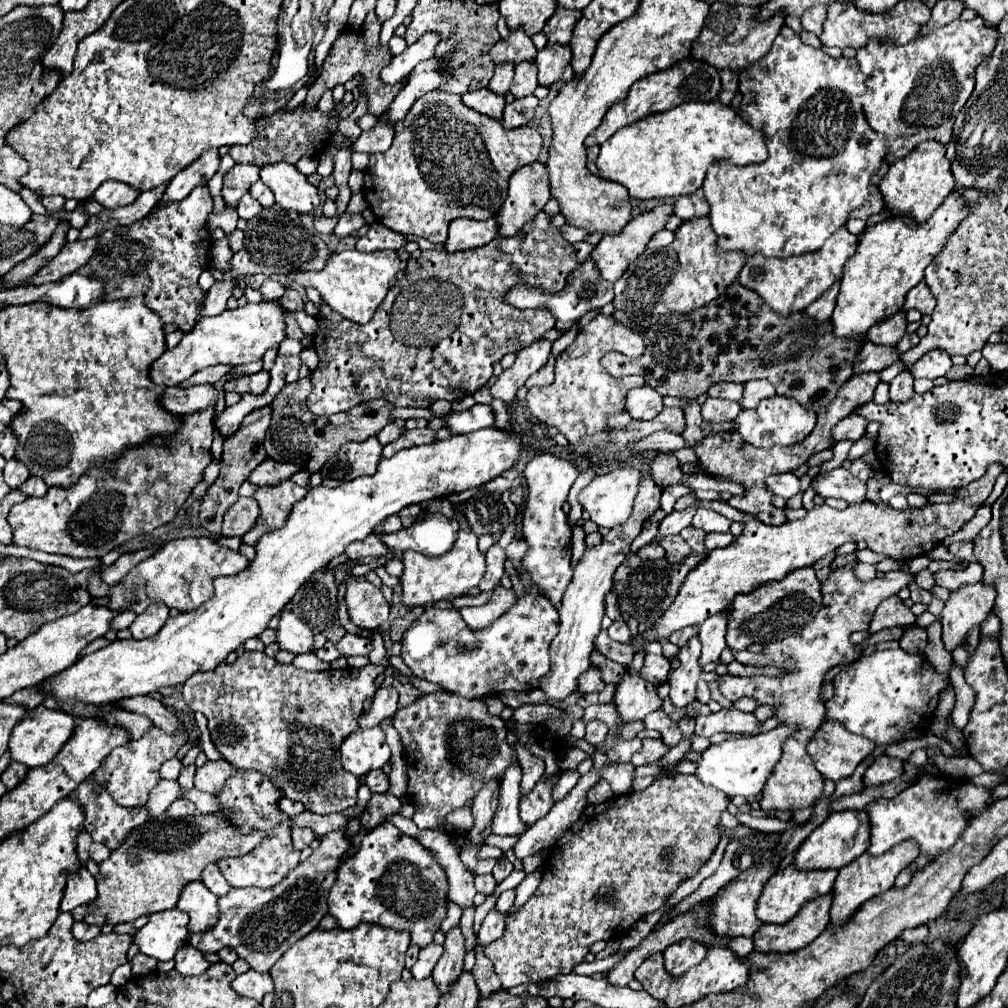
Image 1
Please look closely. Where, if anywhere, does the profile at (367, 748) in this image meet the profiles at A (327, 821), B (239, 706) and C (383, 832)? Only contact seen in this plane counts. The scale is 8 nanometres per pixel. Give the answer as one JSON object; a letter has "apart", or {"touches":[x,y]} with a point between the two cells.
{"A":"apart","B":{"touches":[340,757]},"C":"apart"}

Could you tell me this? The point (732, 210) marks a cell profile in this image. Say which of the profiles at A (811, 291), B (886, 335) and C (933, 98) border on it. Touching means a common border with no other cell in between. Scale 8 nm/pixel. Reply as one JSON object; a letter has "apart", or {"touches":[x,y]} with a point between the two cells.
{"A":{"touches":[796,254]},"B":"apart","C":{"touches":[863,112]}}

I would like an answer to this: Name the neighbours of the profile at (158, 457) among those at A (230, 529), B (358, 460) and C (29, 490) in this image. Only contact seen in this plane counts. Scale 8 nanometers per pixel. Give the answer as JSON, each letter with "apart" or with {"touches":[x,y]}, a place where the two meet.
{"A":"apart","B":"apart","C":{"touches":[38,497]}}

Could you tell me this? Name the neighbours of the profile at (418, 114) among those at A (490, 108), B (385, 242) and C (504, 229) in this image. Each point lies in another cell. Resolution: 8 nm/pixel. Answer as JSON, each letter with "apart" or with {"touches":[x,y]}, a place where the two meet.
{"A":{"touches":[477,112]},"B":{"touches":[390,228]},"C":{"touches":[508,184]}}

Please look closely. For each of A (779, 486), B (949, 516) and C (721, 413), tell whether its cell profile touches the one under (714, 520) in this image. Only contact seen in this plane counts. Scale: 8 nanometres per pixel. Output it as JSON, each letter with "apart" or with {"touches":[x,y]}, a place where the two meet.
{"A":"apart","B":{"touches":[716,512]},"C":"apart"}

